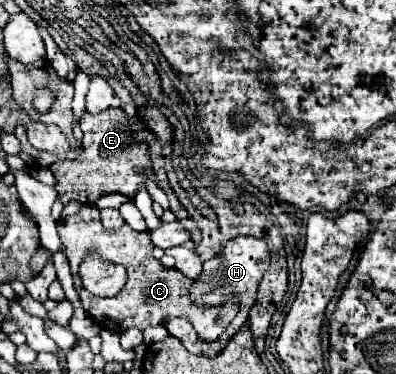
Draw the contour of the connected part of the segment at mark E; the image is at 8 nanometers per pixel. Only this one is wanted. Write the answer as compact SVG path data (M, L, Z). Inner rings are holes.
M106 108L98 114L84 112L78 124L84 134L82 158L76 158L74 162L58 160L50 166L56 178L54 188L58 190L58 200L62 204L68 204L70 200L94 204L102 194L110 192L118 192L134 200L134 196L138 194L138 186L146 186L146 178L154 180L160 186L160 180L148 156L150 144L142 138L142 132L150 132L148 122L140 116L140 112L128 114L126 108ZM138 166L142 168L142 172L136 172Z

